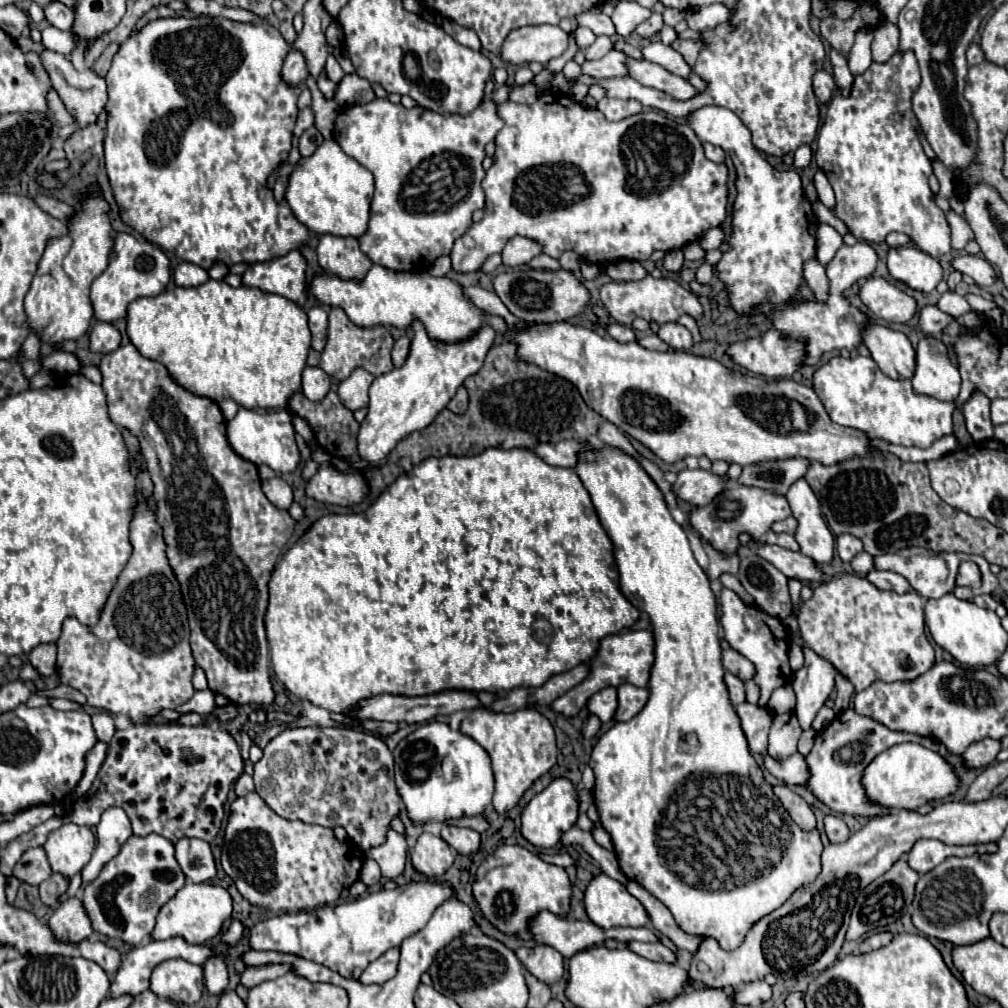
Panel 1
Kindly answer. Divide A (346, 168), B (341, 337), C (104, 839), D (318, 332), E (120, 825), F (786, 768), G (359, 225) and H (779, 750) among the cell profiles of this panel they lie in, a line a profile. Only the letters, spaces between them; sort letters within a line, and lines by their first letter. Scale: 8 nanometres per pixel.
A G
B
C E
D
F
H

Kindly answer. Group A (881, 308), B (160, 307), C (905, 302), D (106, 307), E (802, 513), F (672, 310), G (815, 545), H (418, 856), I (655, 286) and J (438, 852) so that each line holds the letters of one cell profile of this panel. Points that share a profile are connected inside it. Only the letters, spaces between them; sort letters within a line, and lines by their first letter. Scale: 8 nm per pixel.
A C
B
D
E G
F I
H J

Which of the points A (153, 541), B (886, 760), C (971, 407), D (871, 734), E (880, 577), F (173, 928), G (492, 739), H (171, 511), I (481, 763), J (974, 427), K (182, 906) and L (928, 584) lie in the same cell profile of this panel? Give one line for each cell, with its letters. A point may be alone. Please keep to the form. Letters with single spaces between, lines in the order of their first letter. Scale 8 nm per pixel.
A
B
C J
D
E
F K
G
H
I
L

